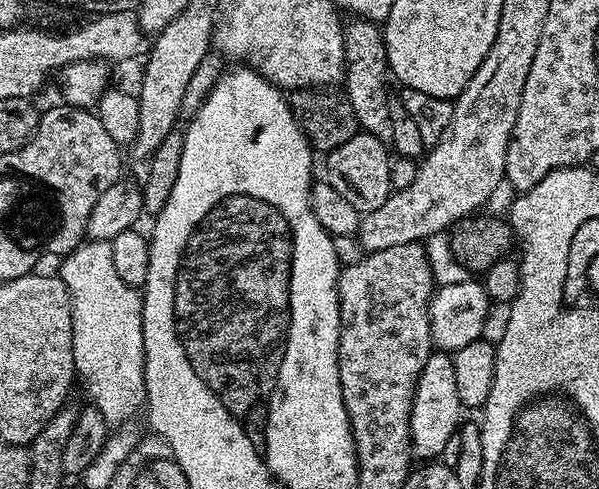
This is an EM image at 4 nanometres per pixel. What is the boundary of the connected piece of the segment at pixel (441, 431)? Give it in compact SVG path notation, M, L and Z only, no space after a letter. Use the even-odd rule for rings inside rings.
M441 350L433 351L424 364L420 378L417 379L410 411L410 439L413 453L432 460L439 457L449 438L457 435L464 414L456 387L456 372L453 357Z

